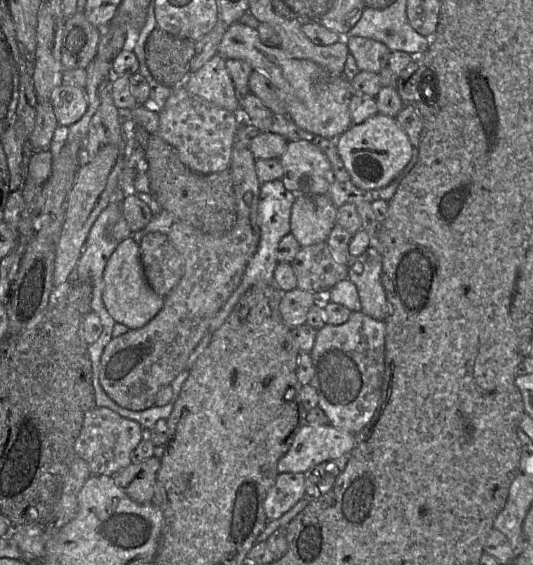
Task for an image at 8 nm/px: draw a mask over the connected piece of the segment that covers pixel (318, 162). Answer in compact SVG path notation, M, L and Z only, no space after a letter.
M306 140L288 142L279 162L283 168L281 181L288 191L293 192L296 196L328 194L328 190L334 182L334 174L327 157L314 144Z

